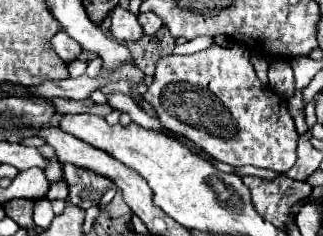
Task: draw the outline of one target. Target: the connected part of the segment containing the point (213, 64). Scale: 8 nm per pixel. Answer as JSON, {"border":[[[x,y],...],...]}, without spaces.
{"border":[[[235,43],[233,47],[211,45],[195,55],[169,55],[157,63],[155,79],[145,93],[147,101],[155,107],[161,123],[197,147],[205,149],[213,159],[229,163],[233,167],[255,165],[263,169],[273,169],[277,173],[287,173],[297,161],[297,141],[299,133],[295,129],[293,117],[287,109],[287,99],[279,97],[273,89],[263,85],[249,61],[249,51],[245,45]]]}

